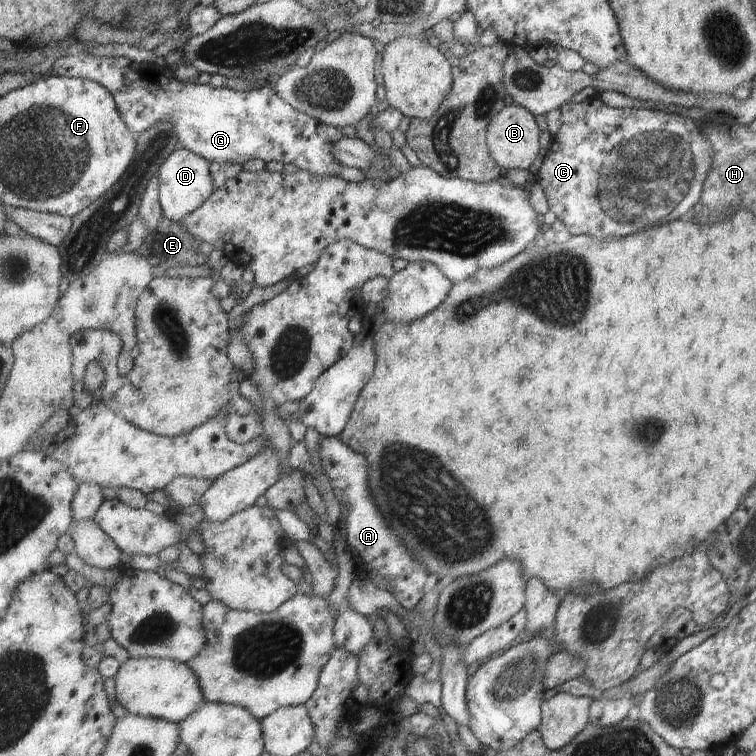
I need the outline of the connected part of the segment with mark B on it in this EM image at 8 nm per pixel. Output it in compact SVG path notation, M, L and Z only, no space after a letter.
M514 102L505 106L501 113L493 118L492 125L488 127L489 152L504 172L507 170L528 170L529 166L537 160L537 154L541 150L541 144L539 144L541 133L535 115L527 108Z

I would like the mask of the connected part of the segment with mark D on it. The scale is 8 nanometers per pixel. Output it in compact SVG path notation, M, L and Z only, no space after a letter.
M184 147L167 158L161 166L159 179L160 204L164 217L174 222L183 221L189 214L204 206L217 190L216 180L212 174L212 162Z

